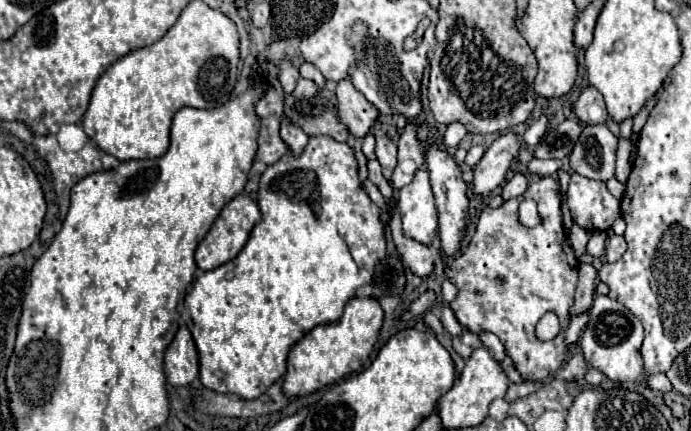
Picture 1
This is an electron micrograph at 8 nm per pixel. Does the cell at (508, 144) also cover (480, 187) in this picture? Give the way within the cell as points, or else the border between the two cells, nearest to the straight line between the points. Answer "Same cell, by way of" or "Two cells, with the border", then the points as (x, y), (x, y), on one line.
Same cell, by way of (491, 152)

